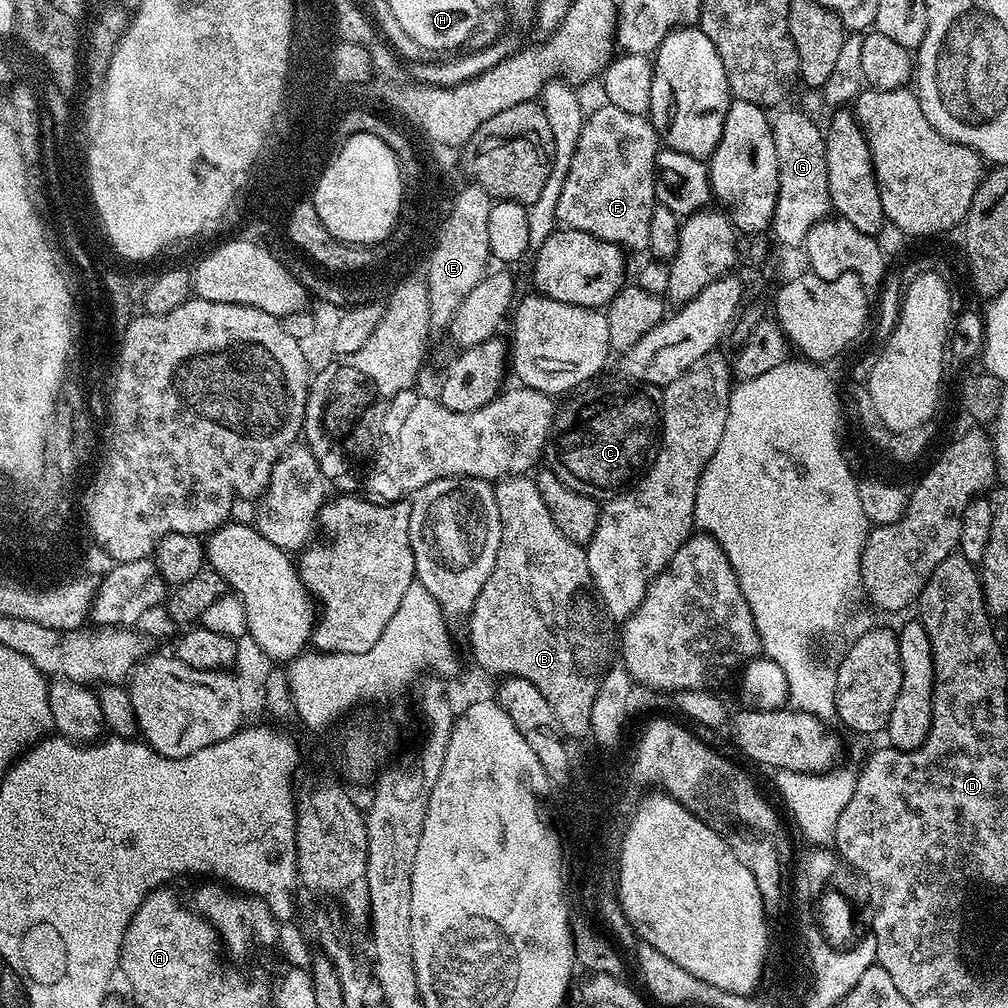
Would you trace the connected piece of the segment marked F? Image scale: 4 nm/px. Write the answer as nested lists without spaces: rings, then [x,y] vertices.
[[[604,102],[601,108],[587,113],[582,134],[576,143],[574,158],[570,170],[559,185],[560,193],[556,196],[556,216],[563,227],[582,230],[594,234],[611,244],[618,244],[625,250],[648,247],[650,218],[658,207],[656,203],[656,153],[661,151],[662,141],[656,135],[656,127],[648,116],[626,114],[618,106]]]

